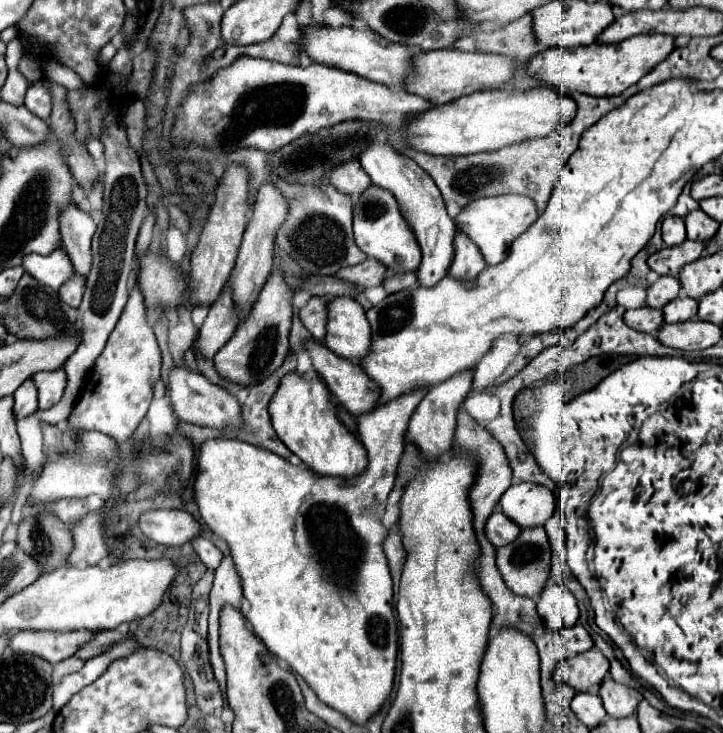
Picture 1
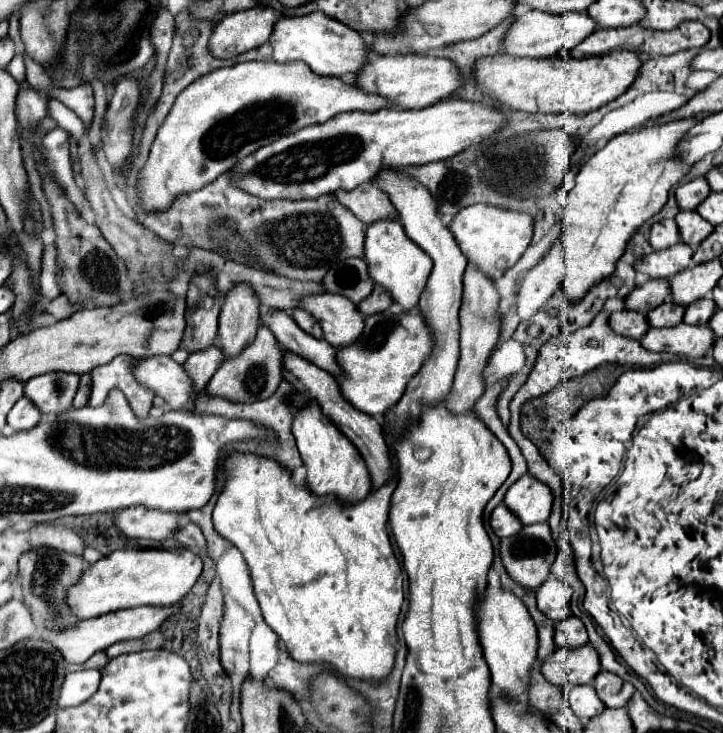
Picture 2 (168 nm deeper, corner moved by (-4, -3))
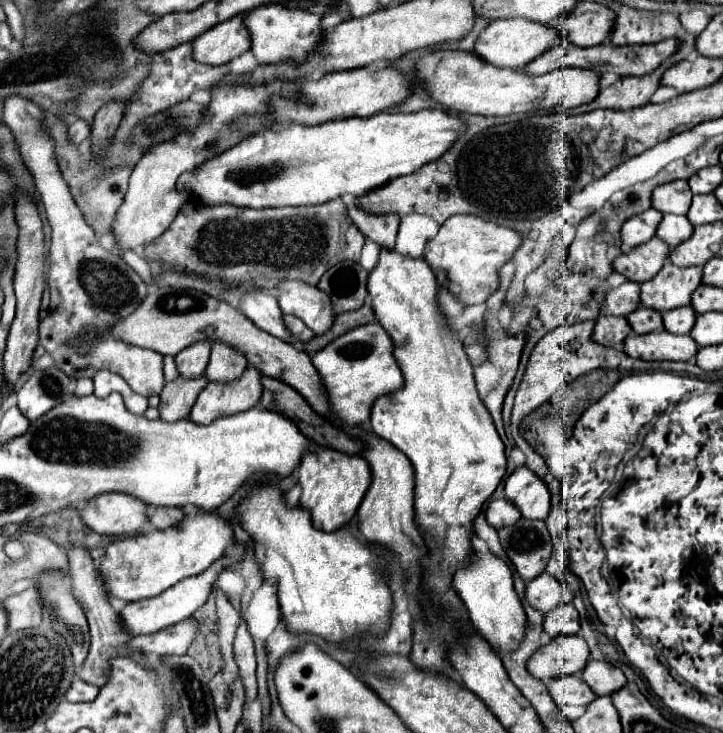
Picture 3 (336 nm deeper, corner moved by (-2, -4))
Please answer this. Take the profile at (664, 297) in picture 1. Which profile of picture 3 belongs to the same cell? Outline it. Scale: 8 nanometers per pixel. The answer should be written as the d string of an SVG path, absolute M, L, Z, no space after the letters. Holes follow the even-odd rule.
M627 281L625 285L615 287L605 295L605 305L601 307L601 313L627 317L639 307L641 307L641 285Z

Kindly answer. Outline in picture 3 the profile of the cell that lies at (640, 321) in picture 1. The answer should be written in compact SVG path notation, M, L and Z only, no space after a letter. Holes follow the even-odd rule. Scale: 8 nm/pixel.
M601 315L595 323L593 329L593 339L601 345L613 345L613 347L621 347L623 341L631 335L631 327L627 323L625 317L607 317Z

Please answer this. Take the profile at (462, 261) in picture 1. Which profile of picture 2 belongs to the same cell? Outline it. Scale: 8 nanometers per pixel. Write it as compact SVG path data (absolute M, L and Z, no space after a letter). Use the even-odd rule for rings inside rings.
M473 264L467 266L465 278L463 278L463 306L459 312L461 318L461 358L459 368L455 374L455 382L451 388L447 402L447 408L451 412L467 412L473 408L477 398L485 392L483 384L483 370L487 366L489 354L493 352L497 340L499 340L499 328L501 328L501 316L499 312L499 294L495 290L495 282L489 280L485 274L481 274Z

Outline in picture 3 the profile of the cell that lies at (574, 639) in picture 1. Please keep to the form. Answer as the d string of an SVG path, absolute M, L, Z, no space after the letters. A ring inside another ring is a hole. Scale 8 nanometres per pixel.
M563 603L563 607L557 607L555 611L545 615L543 631L547 639L555 639L559 635L575 635L581 629L579 613L573 607L573 603Z

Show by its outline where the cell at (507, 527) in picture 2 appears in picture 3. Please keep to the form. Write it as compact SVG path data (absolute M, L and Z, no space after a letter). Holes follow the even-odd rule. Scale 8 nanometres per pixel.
M493 499L485 511L485 517L491 527L501 529L501 527L517 523L521 519L521 513L507 499Z

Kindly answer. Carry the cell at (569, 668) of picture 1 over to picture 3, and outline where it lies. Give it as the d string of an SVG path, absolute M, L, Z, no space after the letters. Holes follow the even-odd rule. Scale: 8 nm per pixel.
M559 635L529 659L527 669L543 683L549 683L561 675L581 673L587 661L589 647L581 635Z

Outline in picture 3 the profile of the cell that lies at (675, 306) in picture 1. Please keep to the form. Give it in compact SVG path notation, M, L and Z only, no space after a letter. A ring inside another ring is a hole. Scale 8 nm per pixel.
M639 307L637 311L633 311L627 317L627 321L633 327L633 333L637 333L637 335L645 335L645 333L663 329L663 313L653 311L649 307Z

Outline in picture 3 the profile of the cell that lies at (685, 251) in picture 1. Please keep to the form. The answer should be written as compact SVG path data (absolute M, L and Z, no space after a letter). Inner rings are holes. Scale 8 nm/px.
M653 237L651 241L637 245L629 253L617 257L613 261L613 269L617 273L623 273L629 281L645 283L659 273L669 257L669 251L671 249L667 243L663 243L659 237Z

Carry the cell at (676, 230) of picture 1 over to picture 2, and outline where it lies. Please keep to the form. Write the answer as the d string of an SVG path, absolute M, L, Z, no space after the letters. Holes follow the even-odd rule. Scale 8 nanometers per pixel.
M673 220L655 222L649 230L649 244L653 250L663 250L679 242L679 230Z

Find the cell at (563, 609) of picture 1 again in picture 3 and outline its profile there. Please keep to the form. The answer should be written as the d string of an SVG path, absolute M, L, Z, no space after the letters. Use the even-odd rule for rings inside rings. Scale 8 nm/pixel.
M541 573L537 579L527 583L525 597L537 611L549 613L563 603L563 585L549 573Z

